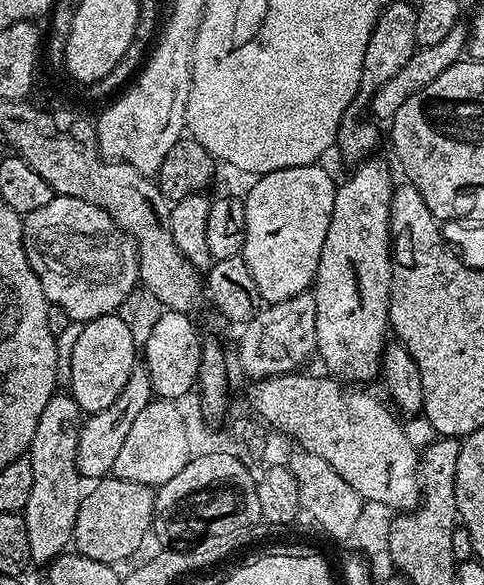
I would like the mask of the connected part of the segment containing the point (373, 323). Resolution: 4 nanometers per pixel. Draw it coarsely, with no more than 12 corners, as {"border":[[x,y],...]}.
{"border":[[354,166],[315,272],[315,353],[380,376],[391,173]]}

